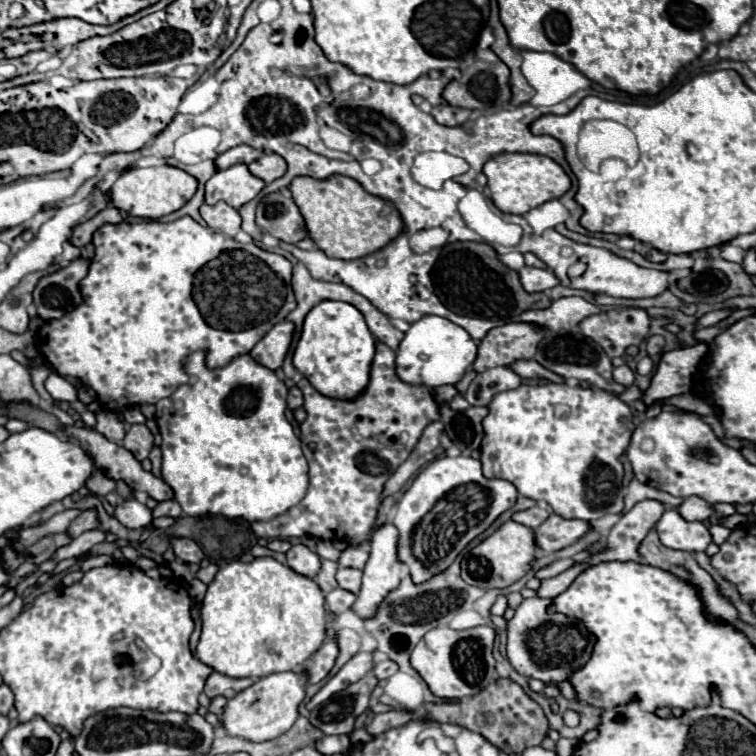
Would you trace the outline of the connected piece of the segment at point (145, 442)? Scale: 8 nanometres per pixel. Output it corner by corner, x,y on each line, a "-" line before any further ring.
132,425
130,431
126,433
122,445
138,459
138,461
144,461
152,449
152,433
146,425

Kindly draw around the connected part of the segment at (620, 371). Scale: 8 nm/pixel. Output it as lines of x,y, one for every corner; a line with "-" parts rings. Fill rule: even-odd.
620,365
614,369
614,381
624,387
630,387
634,385
634,371
628,365

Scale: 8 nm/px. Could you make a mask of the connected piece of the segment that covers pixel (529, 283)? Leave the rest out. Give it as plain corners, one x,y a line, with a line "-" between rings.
522,267
518,271
520,275
520,283
528,293
536,293
536,291
546,291
558,285
556,275
550,269
536,269
536,267

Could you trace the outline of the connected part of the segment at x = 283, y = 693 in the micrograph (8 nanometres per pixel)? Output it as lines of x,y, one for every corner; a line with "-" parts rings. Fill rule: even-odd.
274,673
260,681
256,681
252,687
240,691
236,697
232,697
224,709
222,725
226,733
244,737
248,741
270,741
280,735
284,735
298,717
298,705
304,699
304,685
306,685
306,673

